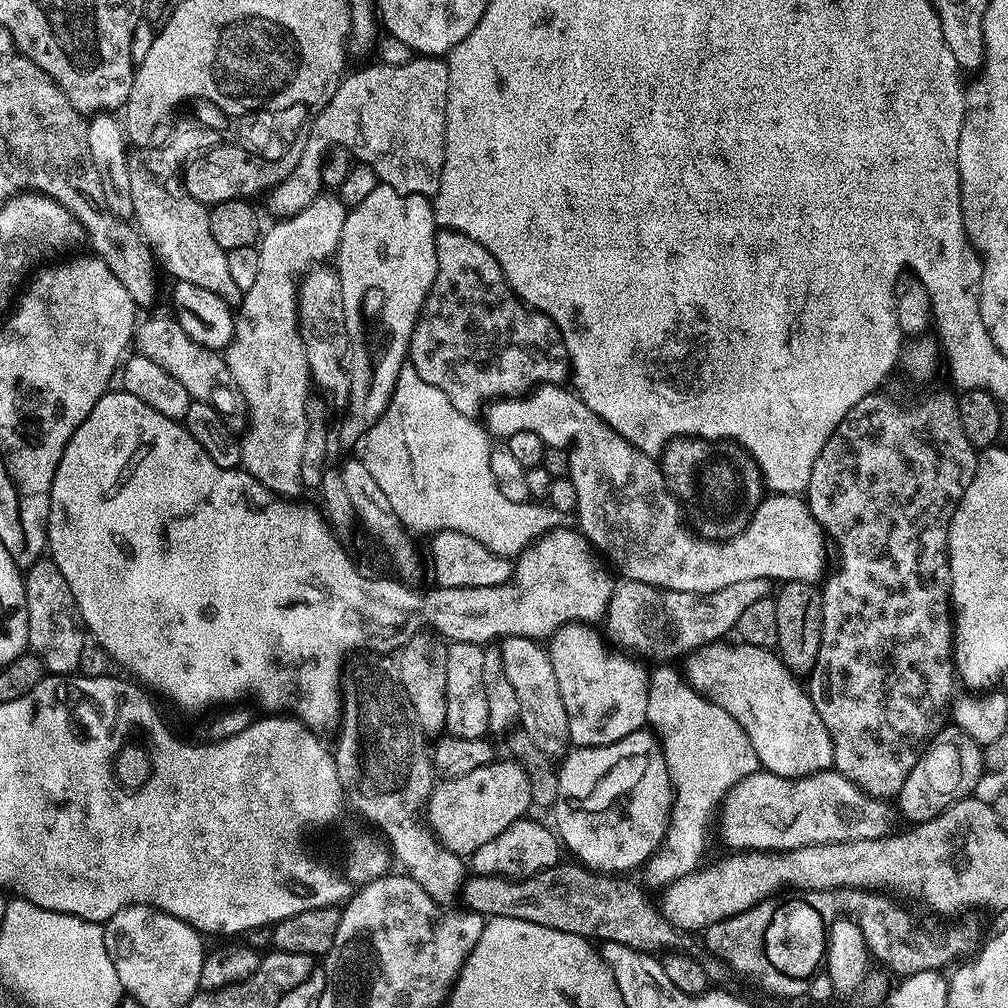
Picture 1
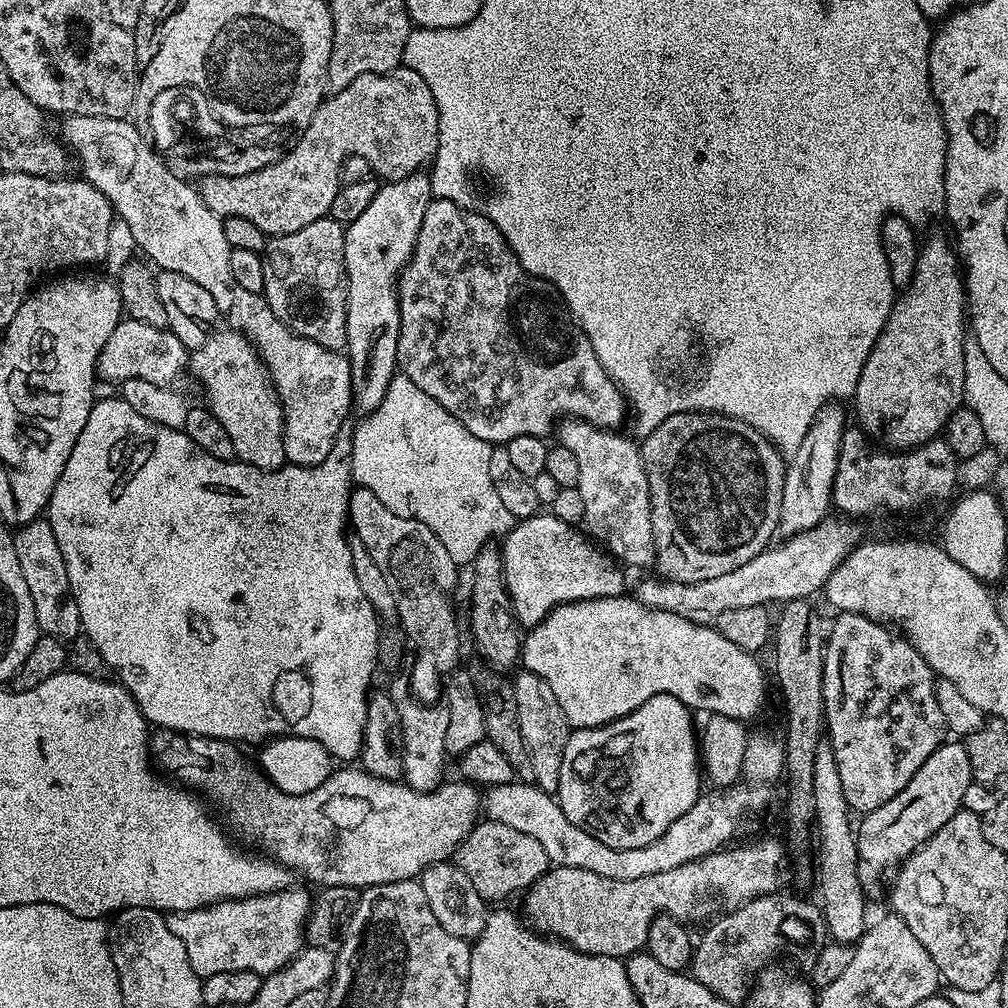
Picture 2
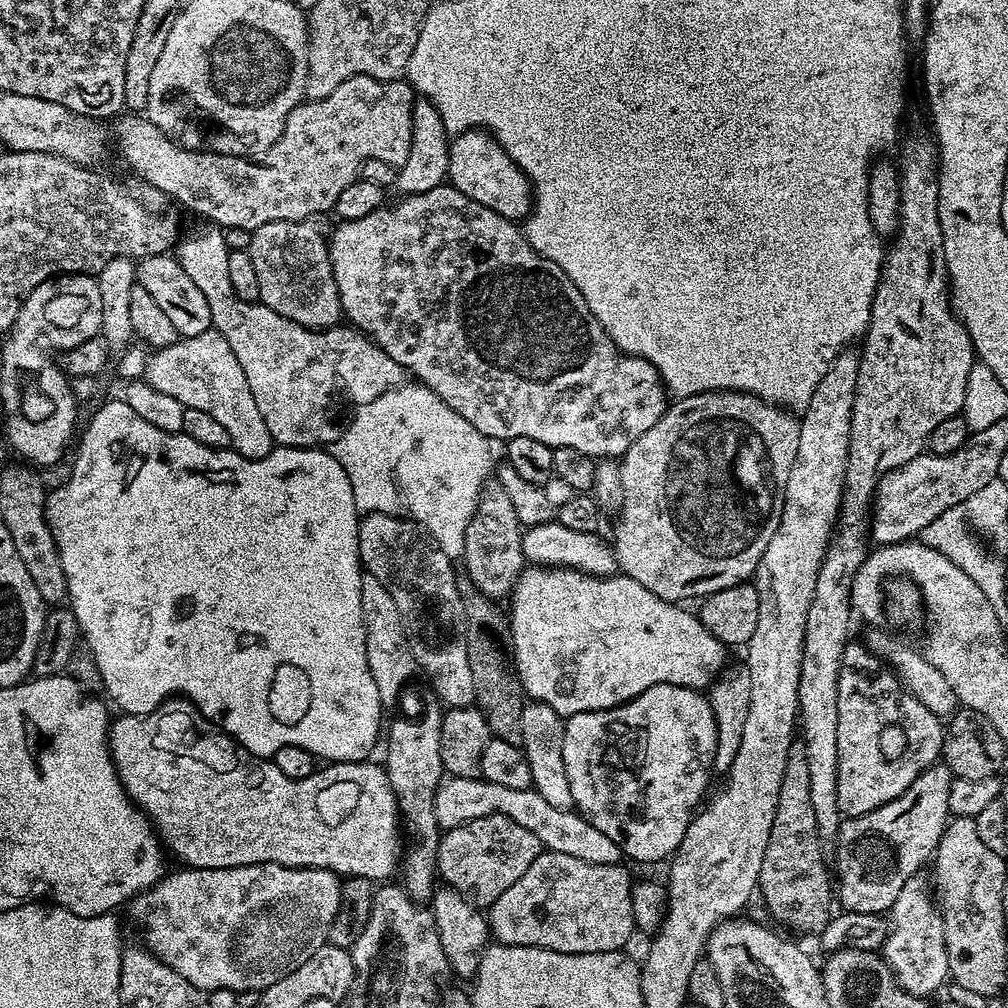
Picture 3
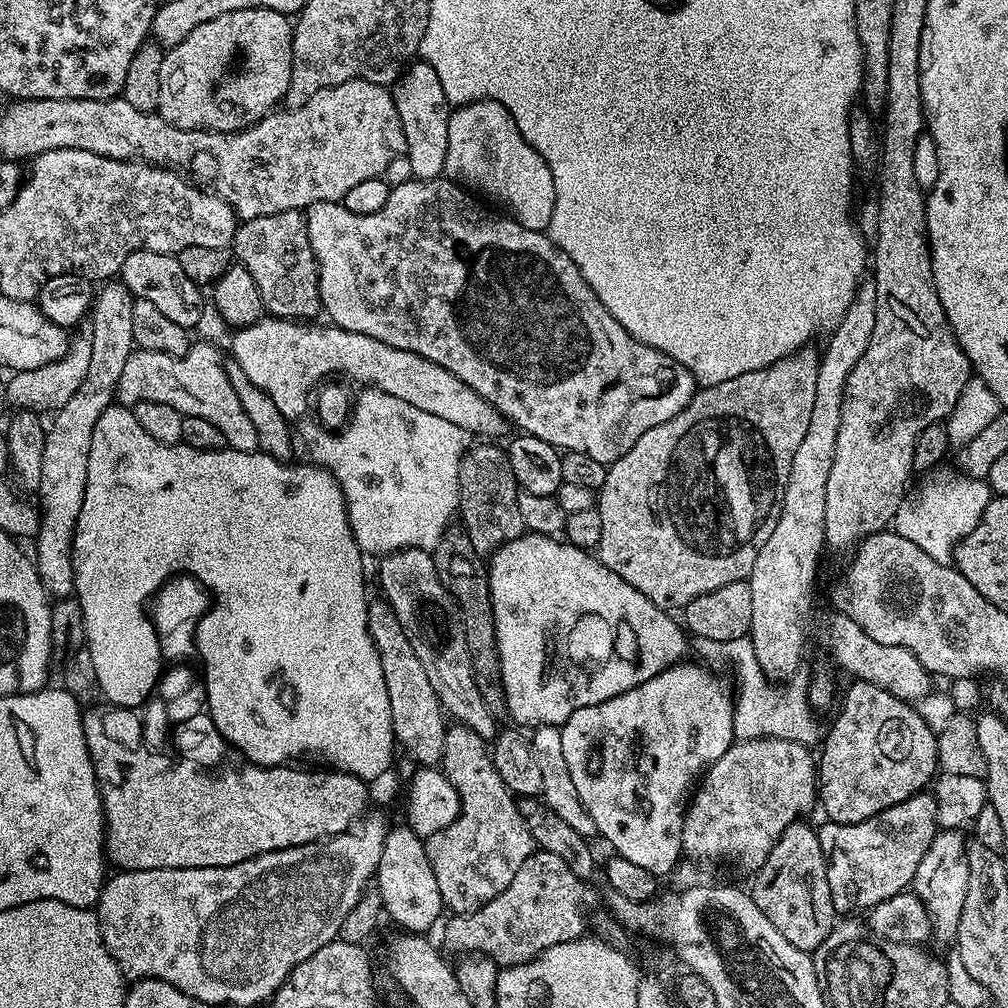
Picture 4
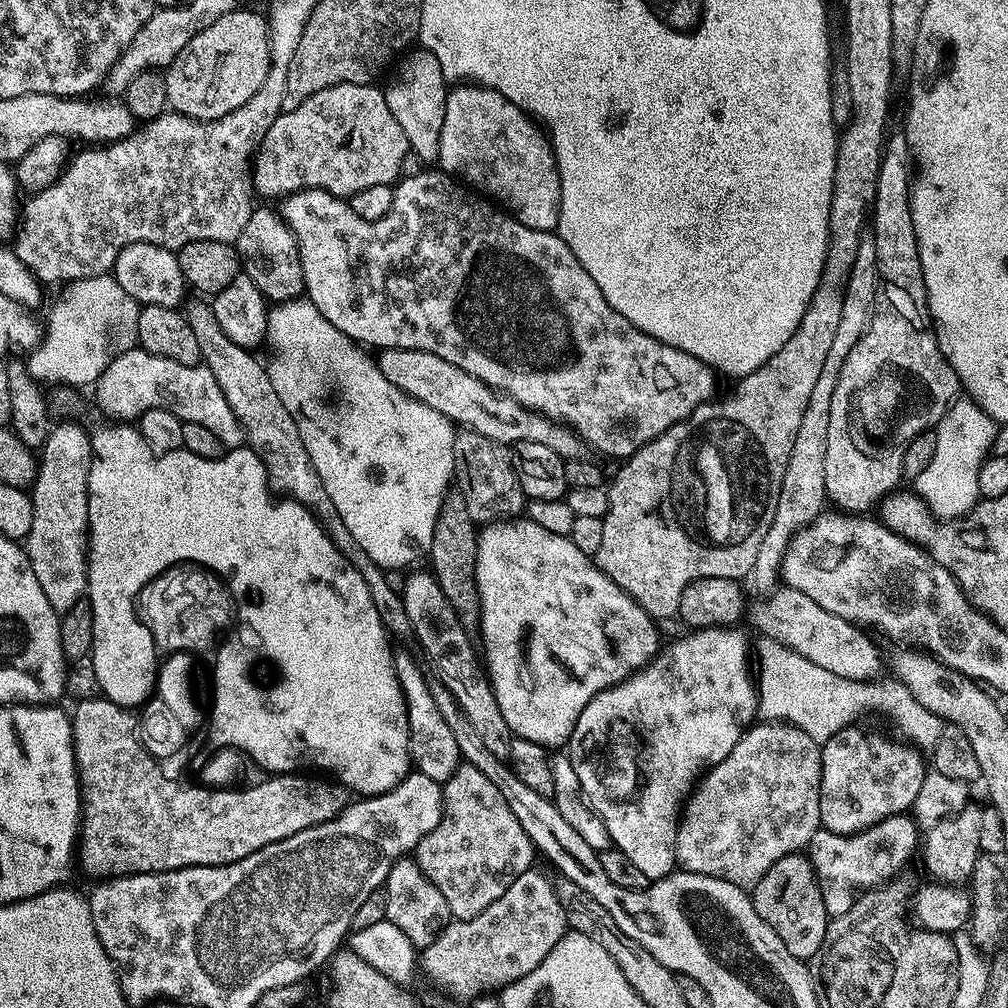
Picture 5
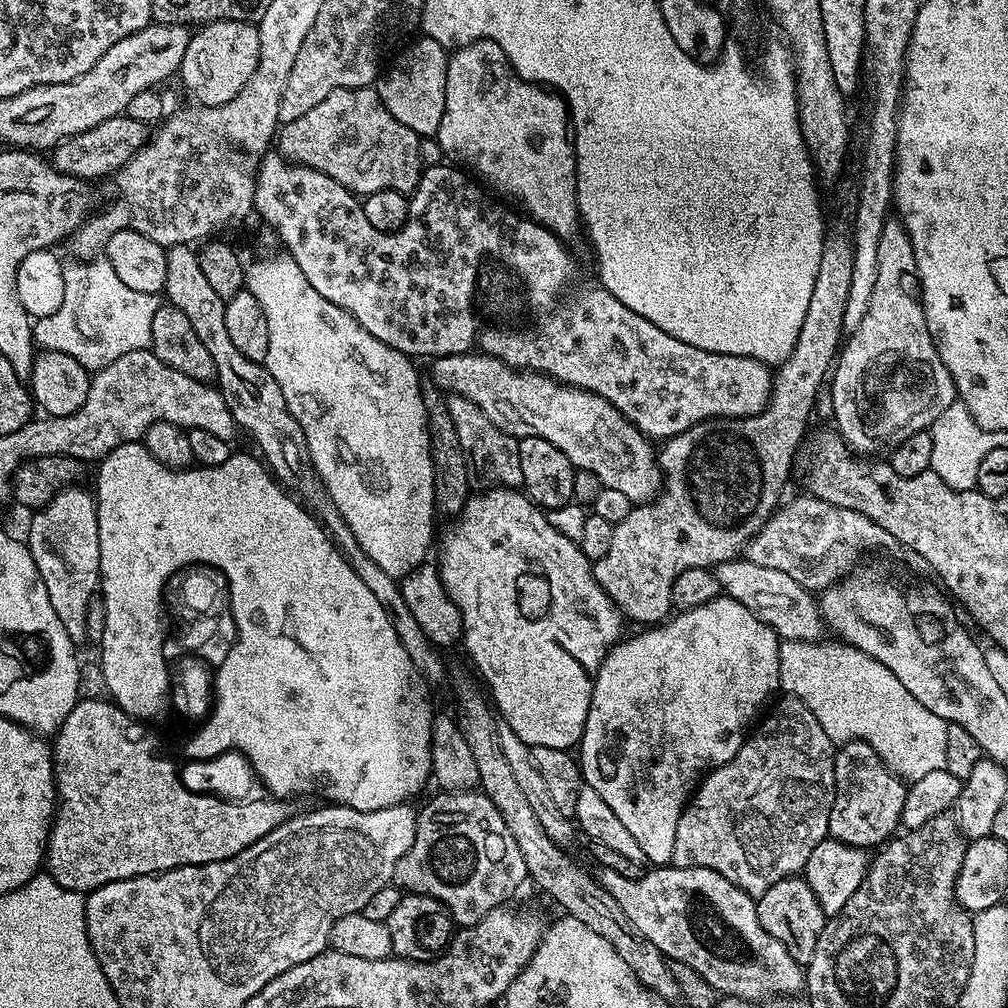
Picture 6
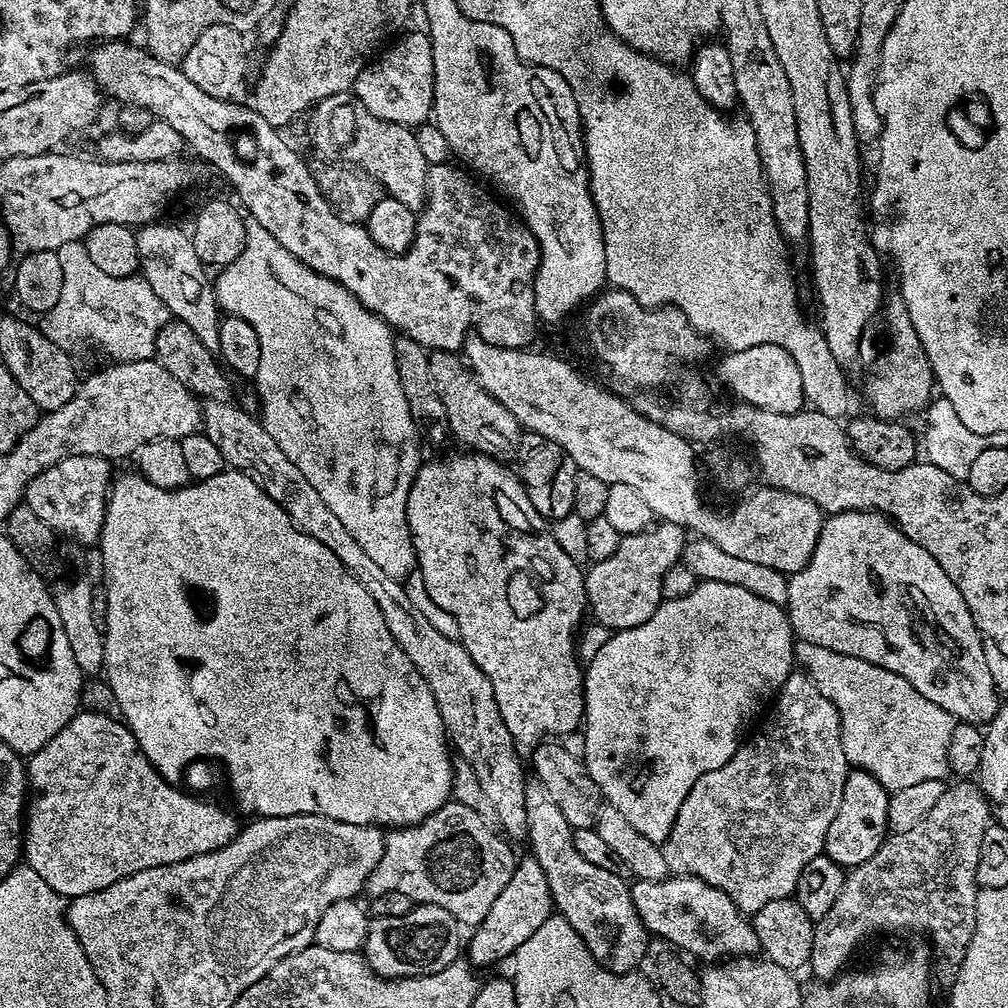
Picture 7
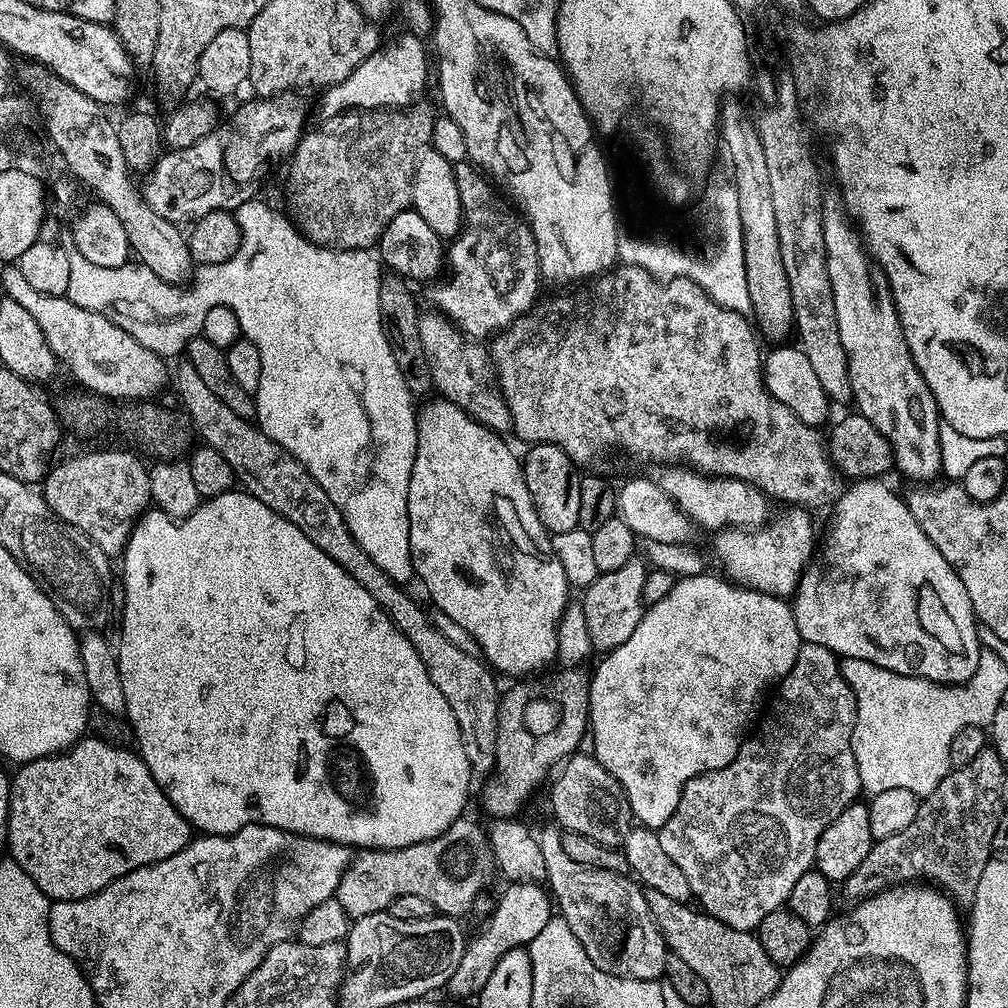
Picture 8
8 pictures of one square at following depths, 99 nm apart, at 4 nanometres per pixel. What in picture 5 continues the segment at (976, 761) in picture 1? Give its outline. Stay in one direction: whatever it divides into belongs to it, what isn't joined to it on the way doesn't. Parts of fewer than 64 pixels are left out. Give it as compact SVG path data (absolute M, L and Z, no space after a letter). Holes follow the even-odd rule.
M911 815L891 816L853 836L817 830L808 843L806 855L816 872L822 890L822 902L829 917L841 916L850 910L857 896L865 890L891 881L892 876L918 848L918 829Z

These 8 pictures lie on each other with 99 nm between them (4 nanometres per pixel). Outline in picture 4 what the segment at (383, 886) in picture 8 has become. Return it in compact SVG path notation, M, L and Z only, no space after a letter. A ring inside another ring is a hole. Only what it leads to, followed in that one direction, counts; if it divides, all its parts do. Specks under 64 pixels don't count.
M453 723L444 734L444 759L442 761L444 776L458 790L460 813L446 830L438 830L433 836L424 840L424 849L430 858L434 878L438 878L438 890L442 890L444 907L452 914L467 914L478 910L490 902L506 886L510 886L514 874L522 870L522 862L530 858L534 851L532 832L520 812L517 797L502 782L498 770L492 765L489 745L464 724Z

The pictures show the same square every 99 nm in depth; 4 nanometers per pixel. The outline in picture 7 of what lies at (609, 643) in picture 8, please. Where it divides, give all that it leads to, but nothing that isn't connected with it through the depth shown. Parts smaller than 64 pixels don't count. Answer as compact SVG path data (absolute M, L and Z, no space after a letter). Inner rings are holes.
M667 522L657 523L643 532L621 535L618 550L614 550L614 554L610 554L610 558L597 560L591 565L592 569L590 567L587 569L584 585L588 590L588 605L591 615L596 615L597 622L605 624L608 630L642 626L642 622L646 622L646 618L650 618L664 600L662 578L666 578L666 572L670 570L670 566L681 563L685 543L685 529L681 525Z

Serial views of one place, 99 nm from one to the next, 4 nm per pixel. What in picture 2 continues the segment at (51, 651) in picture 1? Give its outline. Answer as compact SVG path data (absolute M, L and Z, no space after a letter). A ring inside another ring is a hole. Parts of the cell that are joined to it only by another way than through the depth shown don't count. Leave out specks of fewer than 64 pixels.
M41 518L19 525L14 539L18 566L22 566L22 578L26 578L26 587L30 589L30 602L34 602L37 629L45 636L65 642L75 640L82 632L78 602L74 598L74 590L70 590L70 574L66 574L66 562L62 559L62 550L58 550L58 538L54 538L50 522Z

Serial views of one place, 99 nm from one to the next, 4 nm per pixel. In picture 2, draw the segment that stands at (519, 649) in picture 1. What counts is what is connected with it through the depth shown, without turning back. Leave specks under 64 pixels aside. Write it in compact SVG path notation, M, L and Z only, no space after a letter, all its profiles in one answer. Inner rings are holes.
M527 670L517 671L516 674L514 683L518 702L518 722L522 726L522 738L526 742L526 750L530 754L534 783L541 790L555 794L560 785L562 754L566 750L570 725L562 714L562 706L558 706L558 698L554 698L550 686L546 686L546 682L538 678L538 674Z

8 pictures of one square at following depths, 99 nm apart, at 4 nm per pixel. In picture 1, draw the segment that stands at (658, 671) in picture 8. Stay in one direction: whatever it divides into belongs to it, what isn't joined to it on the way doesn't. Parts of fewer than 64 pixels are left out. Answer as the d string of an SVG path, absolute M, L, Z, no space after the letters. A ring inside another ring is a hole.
M641 730L630 734L626 738L622 738L613 744L603 744L597 748L578 748L573 747L571 751L563 757L562 763L564 765L558 768L558 779L556 782L556 803L554 811L556 811L555 829L558 831L559 837L563 843L570 849L584 855L596 864L604 867L608 872L622 874L626 868L636 867L642 860L649 861L652 857L652 851L659 846L660 843L665 843L668 826L672 818L672 806L674 803L674 787L671 774L668 769L668 762L665 753L662 751L662 744L659 739L656 740L648 733L648 730Z

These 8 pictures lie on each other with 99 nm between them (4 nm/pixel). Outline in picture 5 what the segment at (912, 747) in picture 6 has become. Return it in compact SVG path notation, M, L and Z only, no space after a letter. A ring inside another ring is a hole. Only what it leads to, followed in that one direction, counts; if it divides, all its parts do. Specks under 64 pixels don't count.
M761 635L759 639L760 641L757 644L755 641L754 644L755 659L756 656L760 659L758 712L765 721L784 721L797 724L810 734L810 738L814 738L817 742L823 742L830 739L834 734L838 734L838 730L853 727L859 721L856 719L863 712L877 712L878 715L885 716L901 732L899 735L905 741L915 745L917 749L930 750L934 746L934 742L938 742L938 734L942 734L945 721L935 716L930 710L926 710L926 706L922 706L922 702L918 702L918 698L914 698L914 694L910 694L910 690L899 680L895 678L889 678L889 680L880 680L881 678L851 680L844 678L830 670L824 670L822 666L814 666L814 662L810 662L810 658L802 658L802 654L798 654L793 648L788 648L774 638Z

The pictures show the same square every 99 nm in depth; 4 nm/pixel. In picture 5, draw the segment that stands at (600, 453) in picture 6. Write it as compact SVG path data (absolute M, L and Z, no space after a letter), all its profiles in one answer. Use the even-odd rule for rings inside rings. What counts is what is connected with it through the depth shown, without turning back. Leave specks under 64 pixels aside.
M385 348L379 353L378 363L382 374L386 374L386 378L390 378L390 382L394 382L407 396L430 406L430 410L438 410L438 414L447 420L472 428L500 444L512 446L518 440L542 442L542 446L550 446L550 450L565 458L579 457L583 453L580 451L586 447L585 441L571 427L524 407L512 396L505 396L486 382L474 378L474 374L466 374L466 370L454 366L454 362L438 358L438 354L409 348Z

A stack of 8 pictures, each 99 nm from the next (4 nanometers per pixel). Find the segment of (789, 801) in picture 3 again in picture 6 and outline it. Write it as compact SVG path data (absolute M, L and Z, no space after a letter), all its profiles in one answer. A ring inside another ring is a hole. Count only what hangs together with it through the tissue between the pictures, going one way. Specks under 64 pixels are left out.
M793 874L774 882L756 900L756 913L758 922L762 922L762 930L766 930L770 938L778 938L778 942L786 946L786 954L790 954L794 962L806 966L810 958L814 958L814 946L818 946L826 917L822 906L818 906L818 898L814 898L814 890L810 890L803 875Z

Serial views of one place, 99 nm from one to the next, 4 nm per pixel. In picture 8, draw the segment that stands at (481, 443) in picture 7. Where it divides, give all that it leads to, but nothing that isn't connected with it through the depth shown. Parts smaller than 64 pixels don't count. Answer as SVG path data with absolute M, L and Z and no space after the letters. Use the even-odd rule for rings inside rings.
M424 310L420 313L418 322L418 338L422 338L424 360L428 364L428 378L433 389L437 388L439 395L451 404L458 405L466 414L470 414L482 426L492 432L508 434L512 432L512 415L504 401L504 395L494 383L494 372L490 367L490 356L483 343L469 338L448 319L447 316L436 310Z

